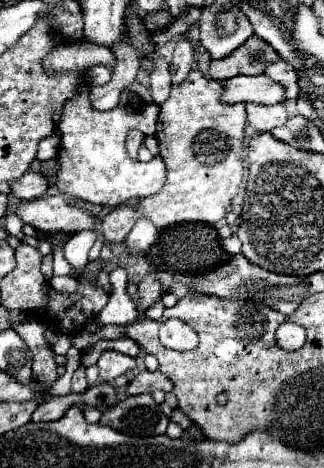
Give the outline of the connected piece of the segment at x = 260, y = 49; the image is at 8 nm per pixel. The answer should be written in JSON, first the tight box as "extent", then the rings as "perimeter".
{"extent":[207,35,279,81],"perimeter":[[[253,35],[243,45],[239,45],[231,55],[219,61],[211,59],[207,75],[217,81],[225,81],[237,75],[259,75],[263,73],[263,67],[271,61],[279,61],[275,49],[257,35]]]}

